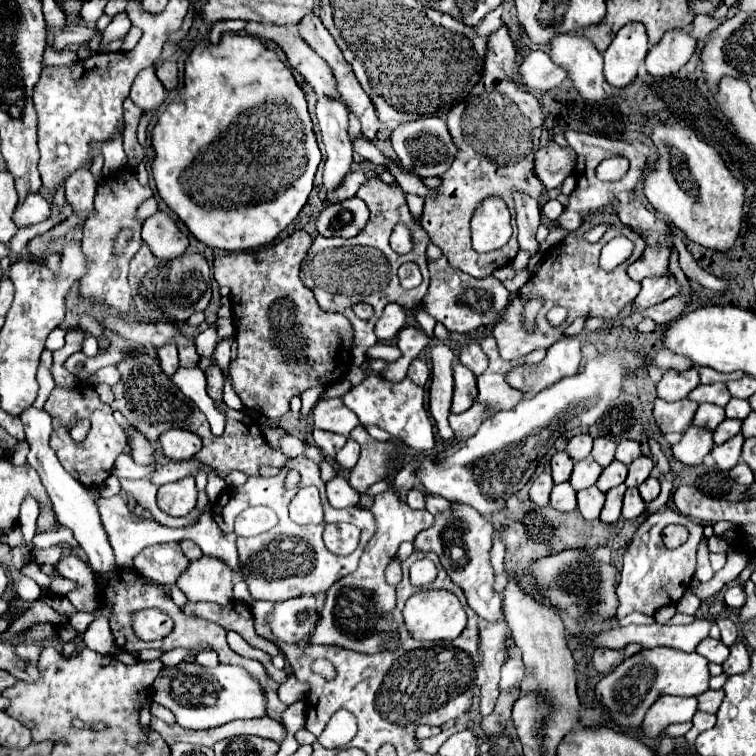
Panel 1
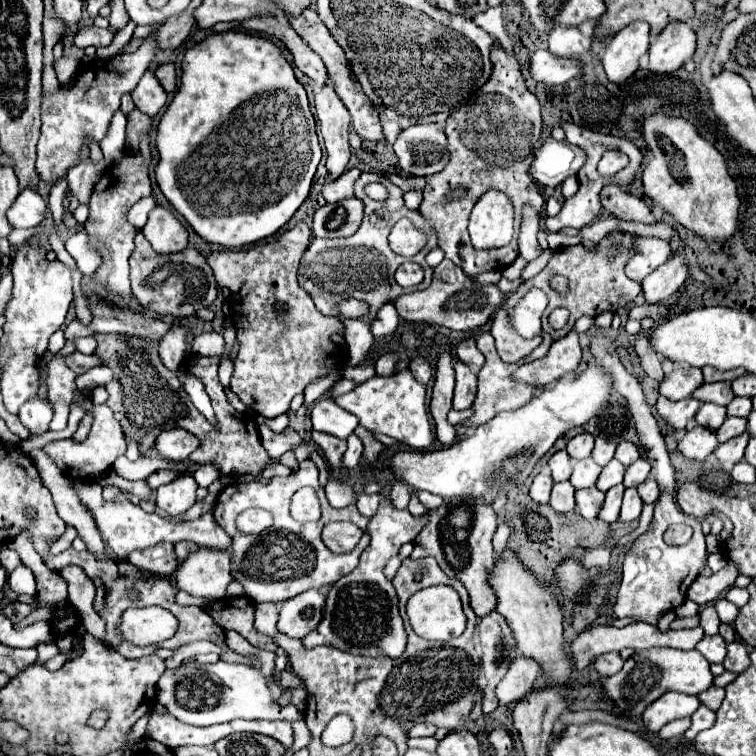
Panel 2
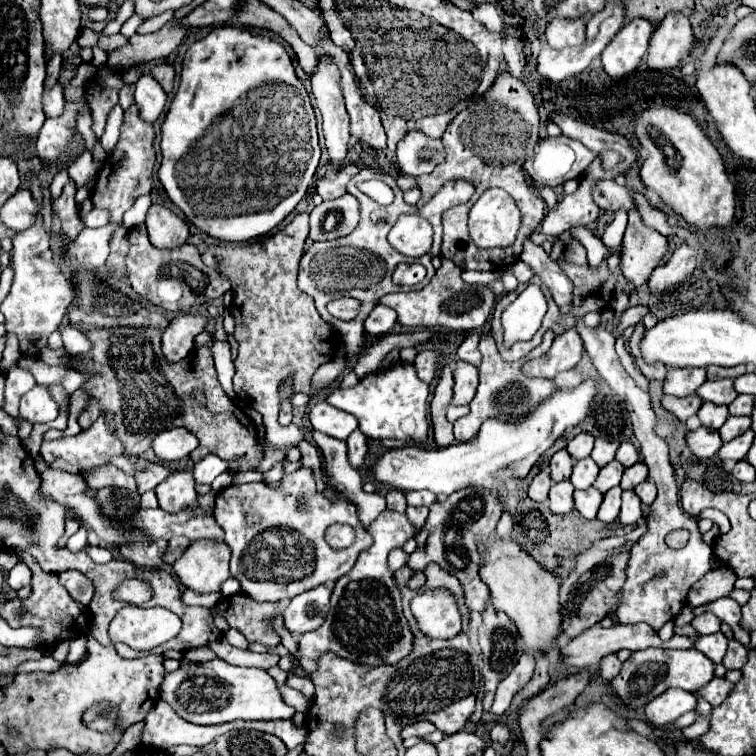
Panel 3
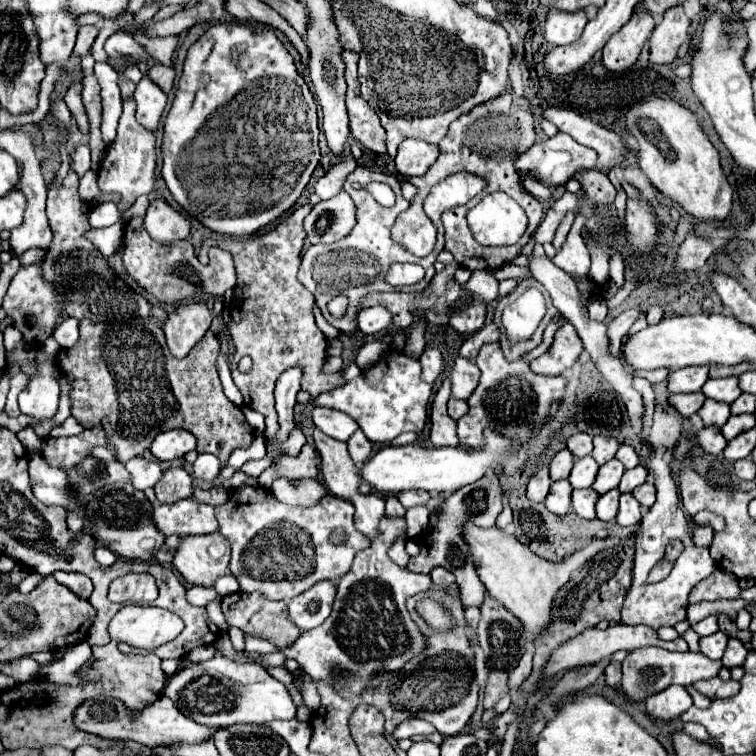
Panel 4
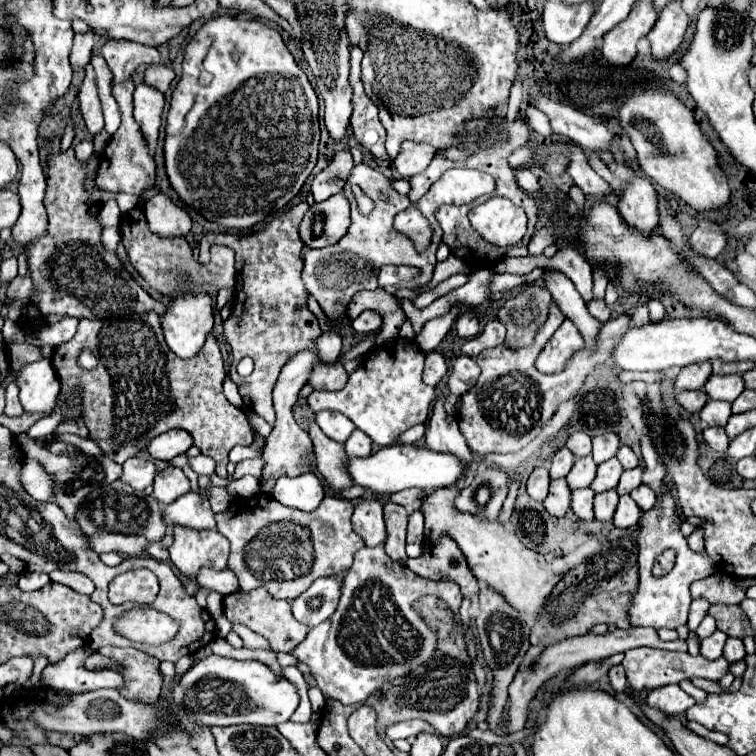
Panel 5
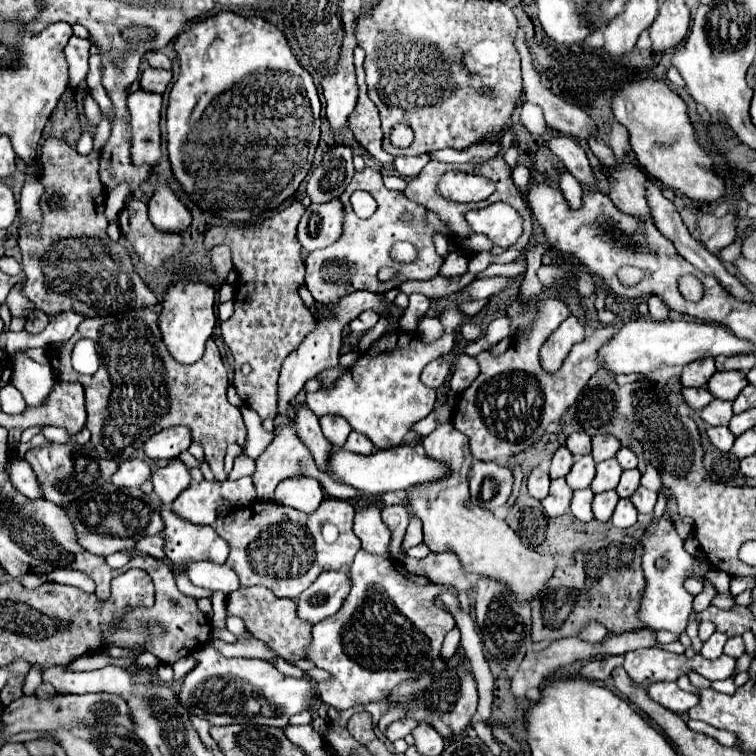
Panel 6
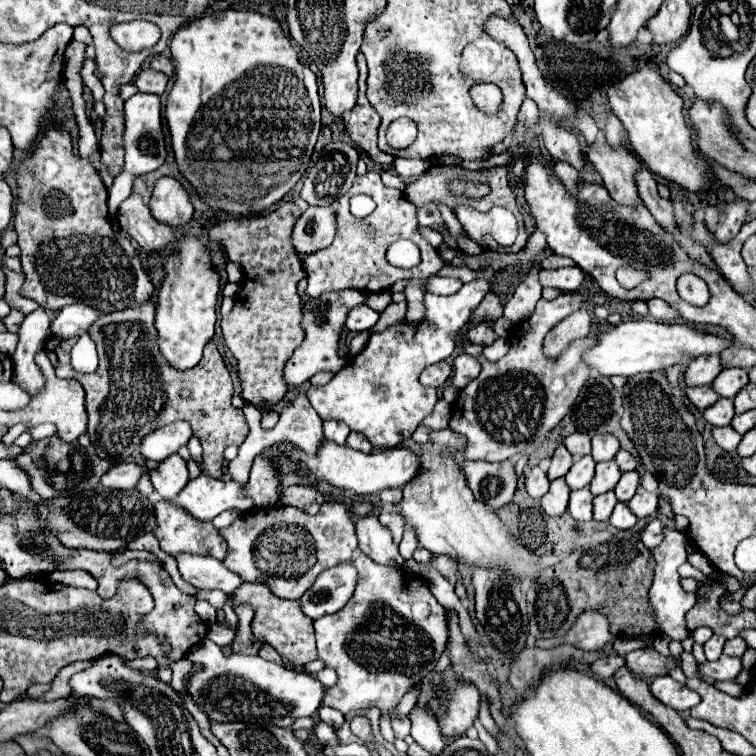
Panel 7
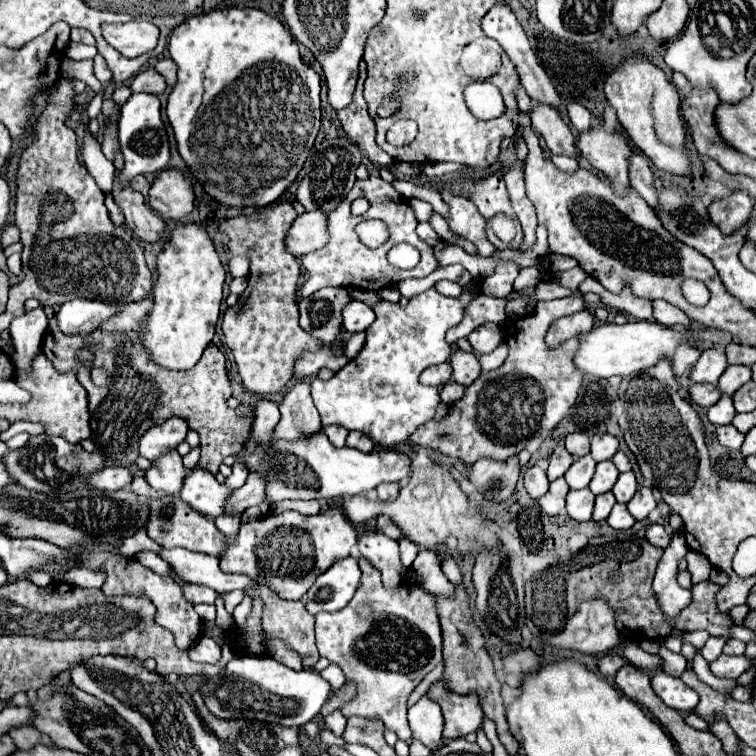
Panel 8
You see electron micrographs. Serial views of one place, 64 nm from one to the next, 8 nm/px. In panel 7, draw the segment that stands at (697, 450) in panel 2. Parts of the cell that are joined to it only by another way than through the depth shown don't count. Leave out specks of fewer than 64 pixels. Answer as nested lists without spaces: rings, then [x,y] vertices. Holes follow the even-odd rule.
[[[724,426],[724,428],[712,428],[712,436],[716,440],[716,444],[728,452],[736,450],[736,446],[740,444],[742,436],[736,434],[736,430],[732,426]]]

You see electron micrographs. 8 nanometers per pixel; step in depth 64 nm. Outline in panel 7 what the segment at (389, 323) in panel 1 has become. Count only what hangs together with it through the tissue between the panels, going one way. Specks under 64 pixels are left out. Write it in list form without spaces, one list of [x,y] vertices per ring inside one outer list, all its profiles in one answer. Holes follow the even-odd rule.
[[[358,306],[358,308],[350,310],[346,326],[352,332],[364,332],[364,330],[370,330],[376,322],[378,322],[378,312],[374,312],[368,306]]]

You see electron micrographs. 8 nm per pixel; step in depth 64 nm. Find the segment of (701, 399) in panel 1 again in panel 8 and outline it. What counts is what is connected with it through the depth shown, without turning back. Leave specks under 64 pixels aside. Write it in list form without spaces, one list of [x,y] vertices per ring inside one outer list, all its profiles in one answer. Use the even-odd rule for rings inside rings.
[[[728,366],[724,370],[724,374],[720,376],[720,380],[718,380],[716,386],[720,386],[722,394],[732,396],[740,386],[744,386],[746,382],[750,382],[750,376],[752,376],[752,372],[746,366]]]

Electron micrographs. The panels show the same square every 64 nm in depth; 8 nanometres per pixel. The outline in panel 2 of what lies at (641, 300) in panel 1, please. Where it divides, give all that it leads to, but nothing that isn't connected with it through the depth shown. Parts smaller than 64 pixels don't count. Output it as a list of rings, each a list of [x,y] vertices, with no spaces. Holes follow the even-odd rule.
[[[680,252],[642,280],[642,294],[646,304],[656,304],[670,298],[674,292],[678,292],[684,280],[686,280],[686,256],[684,252]]]

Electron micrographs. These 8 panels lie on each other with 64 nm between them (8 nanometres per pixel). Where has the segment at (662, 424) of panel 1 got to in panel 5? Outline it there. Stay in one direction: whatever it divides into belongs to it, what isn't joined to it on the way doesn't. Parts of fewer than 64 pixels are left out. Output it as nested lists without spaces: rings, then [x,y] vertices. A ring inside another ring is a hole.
[[[684,390],[676,394],[676,402],[690,414],[702,410],[702,406],[708,402],[708,396],[704,390]]]

